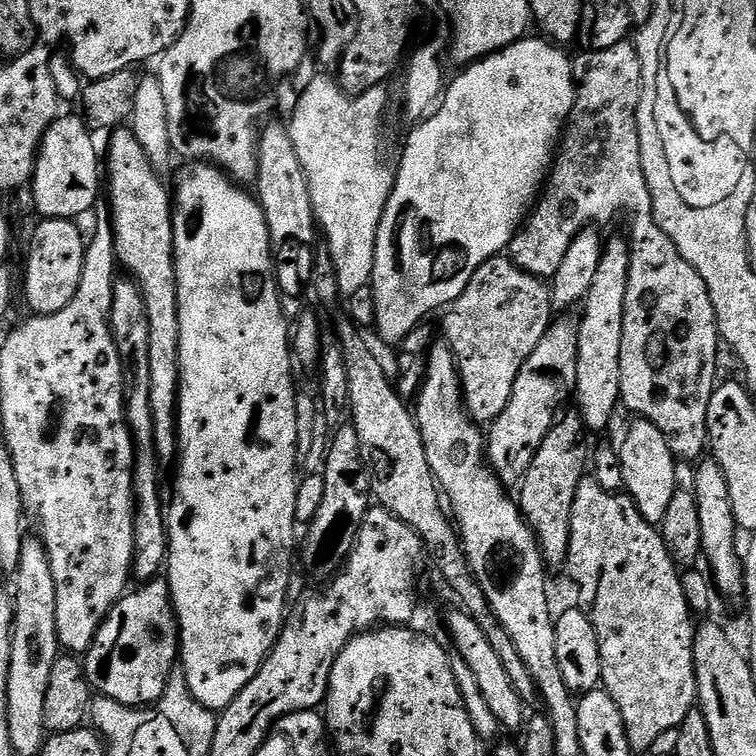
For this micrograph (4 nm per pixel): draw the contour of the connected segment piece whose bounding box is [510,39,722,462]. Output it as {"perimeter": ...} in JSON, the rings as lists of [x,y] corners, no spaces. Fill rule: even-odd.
{"perimeter":[[[631,39],[618,42],[618,46],[610,46],[610,50],[585,50],[580,57],[572,60],[572,77],[576,83],[576,101],[572,107],[572,113],[568,115],[568,123],[562,133],[562,139],[558,145],[558,151],[554,157],[552,171],[542,189],[542,195],[538,203],[529,212],[527,220],[520,225],[520,230],[513,238],[510,245],[510,259],[515,262],[522,270],[526,270],[532,276],[541,278],[550,278],[562,266],[562,258],[566,258],[566,250],[570,250],[570,242],[580,233],[583,228],[593,224],[596,226],[605,226],[615,218],[619,212],[624,212],[627,208],[632,208],[632,236],[630,243],[632,246],[632,261],[630,262],[630,282],[626,286],[626,314],[624,315],[624,329],[622,330],[622,378],[620,379],[620,399],[623,407],[628,407],[633,412],[633,417],[649,420],[666,438],[673,456],[681,461],[693,460],[699,461],[705,455],[708,448],[708,423],[706,414],[710,410],[710,398],[714,394],[718,377],[715,370],[715,354],[718,350],[718,344],[722,339],[720,327],[716,325],[716,315],[714,306],[710,302],[710,294],[706,282],[694,270],[686,258],[674,246],[674,242],[658,226],[655,216],[652,215],[652,195],[650,186],[644,177],[644,167],[642,166],[642,146],[640,145],[640,135],[638,134],[638,122],[636,121],[636,111],[640,105],[640,89],[644,86],[642,78],[642,62],[636,52],[636,45]]]}

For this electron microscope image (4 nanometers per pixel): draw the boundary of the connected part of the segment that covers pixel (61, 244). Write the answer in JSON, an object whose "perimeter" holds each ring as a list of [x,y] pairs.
{"perimeter":[[[76,220],[39,221],[41,224],[32,232],[32,241],[28,244],[28,261],[22,272],[22,294],[28,299],[28,312],[38,316],[58,314],[74,298],[82,278],[84,265],[85,233],[80,233]]]}

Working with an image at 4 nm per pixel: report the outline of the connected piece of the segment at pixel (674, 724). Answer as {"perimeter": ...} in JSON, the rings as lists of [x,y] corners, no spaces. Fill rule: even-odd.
{"perimeter":[[[588,474],[585,475],[581,485],[578,486],[574,497],[573,513],[570,514],[569,550],[566,572],[578,584],[579,593],[581,594],[580,608],[588,615],[590,622],[594,626],[594,630],[598,634],[598,650],[602,658],[602,674],[600,678],[603,691],[612,695],[614,702],[618,706],[618,710],[622,714],[624,725],[626,726],[626,738],[630,742],[633,753],[651,753],[654,741],[665,730],[679,728],[682,721],[686,718],[686,714],[690,714],[698,704],[698,697],[696,695],[696,663],[694,662],[696,628],[694,627],[694,623],[692,624],[694,613],[688,607],[686,594],[682,594],[681,573],[678,571],[678,565],[668,552],[668,548],[664,544],[657,525],[651,524],[646,518],[642,518],[638,506],[632,501],[632,497],[623,491],[611,492],[610,490],[606,490],[597,482],[594,475]]]}

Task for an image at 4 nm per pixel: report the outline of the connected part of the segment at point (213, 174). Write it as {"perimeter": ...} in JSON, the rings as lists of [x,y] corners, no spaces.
{"perimeter":[[[188,162],[183,165],[185,168],[176,176],[176,192],[171,193],[172,198],[172,229],[174,230],[174,258],[176,259],[176,285],[178,286],[178,326],[180,327],[180,406],[178,409],[178,465],[180,464],[180,477],[176,480],[176,485],[172,488],[172,504],[167,505],[166,519],[168,521],[168,559],[166,561],[166,581],[171,592],[172,607],[175,608],[176,619],[179,625],[179,663],[186,674],[186,682],[190,686],[190,694],[194,694],[194,698],[202,706],[213,710],[223,710],[226,706],[230,706],[230,702],[234,702],[234,698],[246,687],[254,678],[254,674],[258,674],[258,670],[264,664],[272,647],[276,644],[276,639],[280,637],[281,628],[285,627],[286,615],[284,616],[284,607],[288,604],[288,583],[292,580],[292,551],[297,551],[298,540],[296,544],[296,531],[298,525],[296,523],[296,515],[294,514],[294,502],[296,501],[296,486],[298,483],[298,475],[296,476],[296,460],[298,461],[298,453],[296,451],[296,443],[298,442],[298,418],[296,417],[296,397],[298,389],[292,381],[292,368],[294,369],[294,361],[292,359],[292,345],[290,343],[290,320],[284,314],[284,300],[280,292],[276,289],[278,285],[278,276],[274,271],[274,260],[272,264],[272,255],[274,249],[272,247],[272,239],[270,238],[270,230],[266,226],[266,218],[264,212],[260,209],[260,201],[251,191],[245,190],[241,185],[237,184],[227,172],[219,169],[214,164],[207,162]]]}

